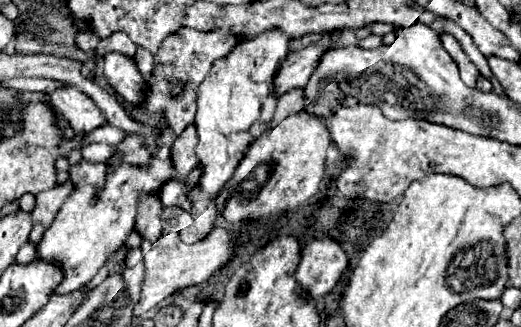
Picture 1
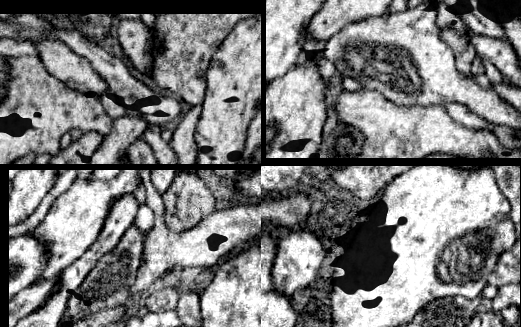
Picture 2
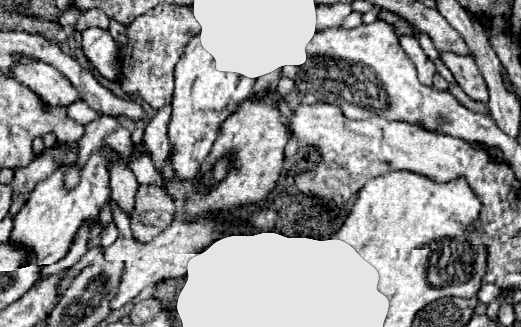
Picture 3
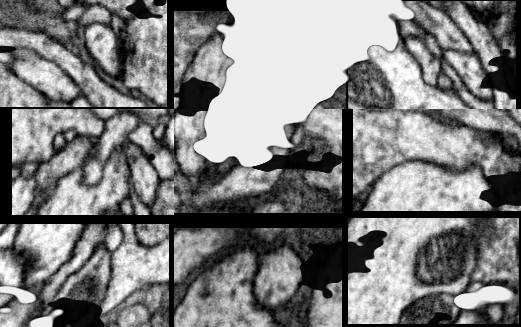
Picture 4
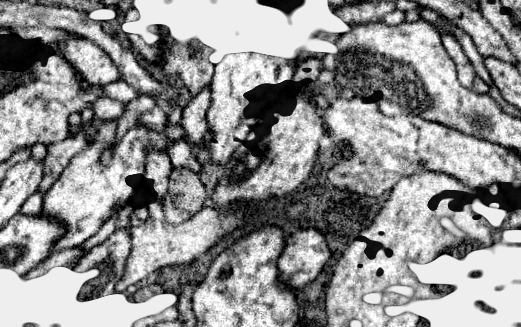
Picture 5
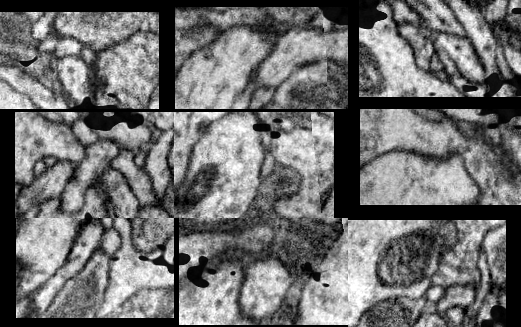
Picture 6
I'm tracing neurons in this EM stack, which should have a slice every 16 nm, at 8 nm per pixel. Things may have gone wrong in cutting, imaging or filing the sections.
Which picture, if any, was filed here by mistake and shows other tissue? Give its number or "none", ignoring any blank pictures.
none

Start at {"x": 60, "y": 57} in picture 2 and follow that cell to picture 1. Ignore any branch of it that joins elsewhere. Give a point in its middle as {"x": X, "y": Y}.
{"x": 81, "y": 111}

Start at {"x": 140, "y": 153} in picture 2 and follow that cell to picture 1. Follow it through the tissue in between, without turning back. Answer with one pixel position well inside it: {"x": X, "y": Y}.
{"x": 149, "y": 218}

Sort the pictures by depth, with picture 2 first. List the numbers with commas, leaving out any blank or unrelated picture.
2, 6, 4, 3, 5, 1

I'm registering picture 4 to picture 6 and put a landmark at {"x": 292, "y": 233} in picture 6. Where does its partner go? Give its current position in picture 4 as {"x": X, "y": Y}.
{"x": 305, "y": 208}

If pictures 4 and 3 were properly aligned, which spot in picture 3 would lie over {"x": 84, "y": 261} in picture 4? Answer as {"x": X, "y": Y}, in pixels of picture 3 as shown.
{"x": 79, "y": 257}

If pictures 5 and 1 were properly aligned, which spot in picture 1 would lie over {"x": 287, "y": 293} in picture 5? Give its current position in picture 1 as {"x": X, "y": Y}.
{"x": 306, "y": 304}

